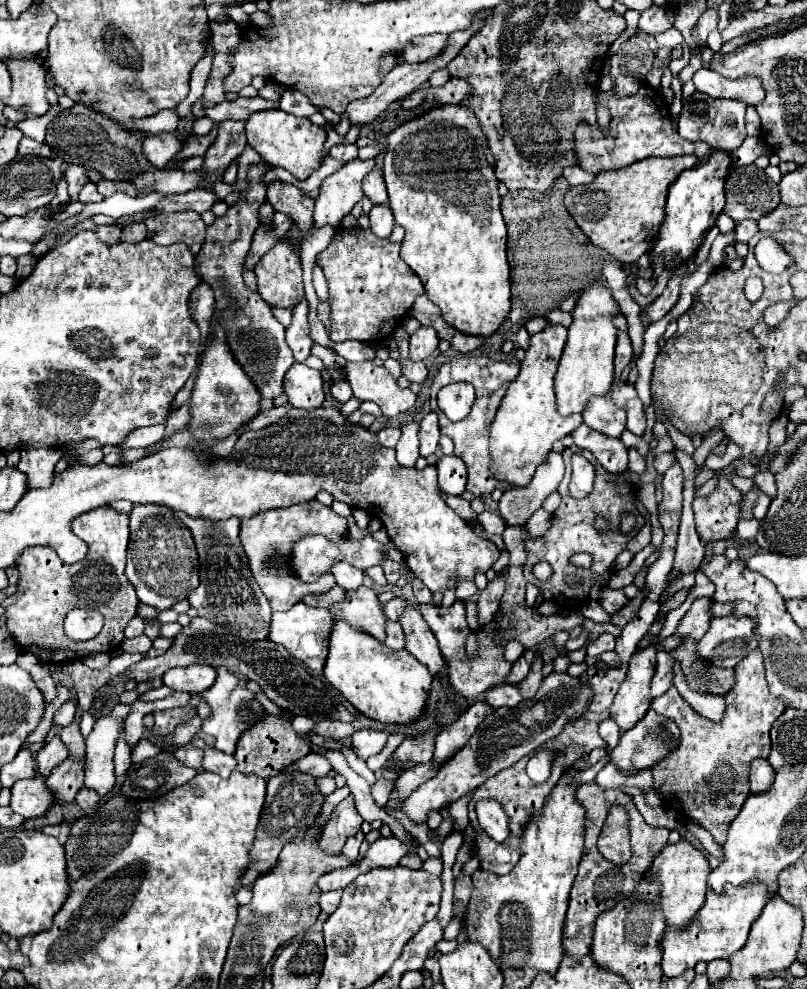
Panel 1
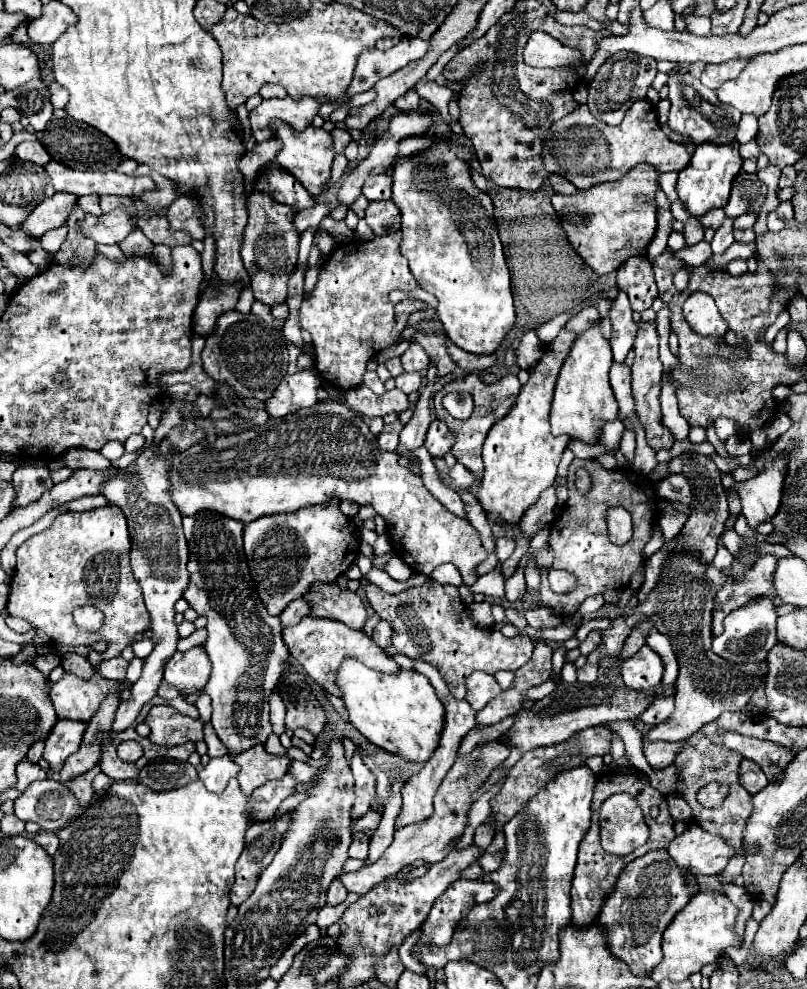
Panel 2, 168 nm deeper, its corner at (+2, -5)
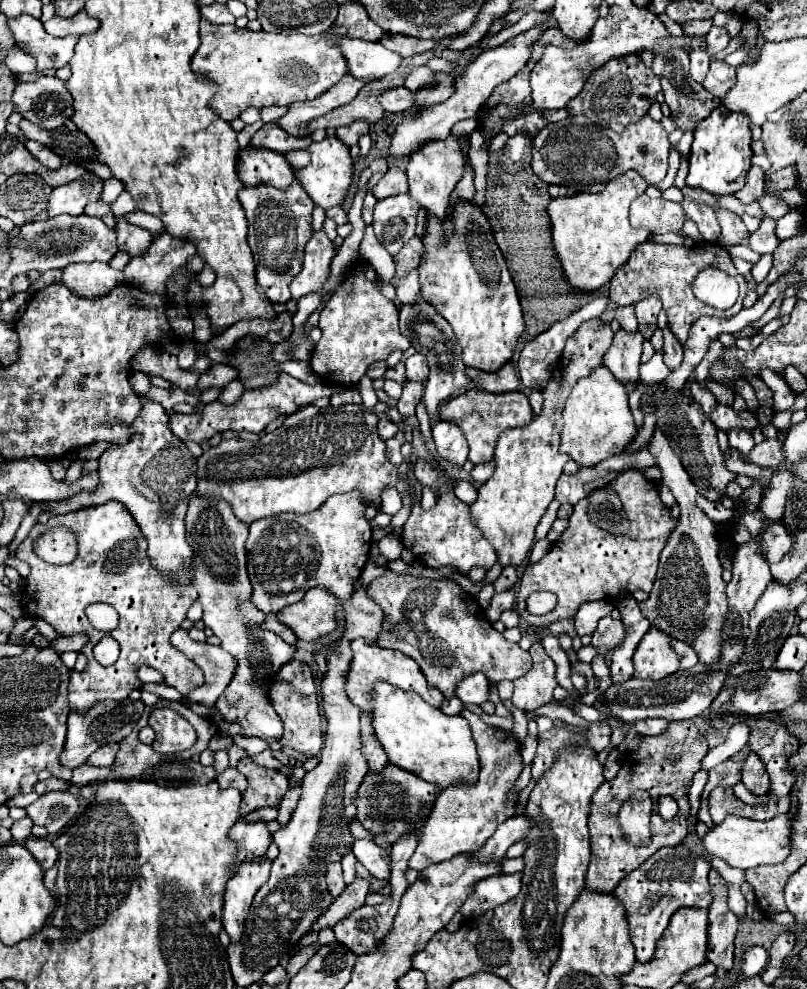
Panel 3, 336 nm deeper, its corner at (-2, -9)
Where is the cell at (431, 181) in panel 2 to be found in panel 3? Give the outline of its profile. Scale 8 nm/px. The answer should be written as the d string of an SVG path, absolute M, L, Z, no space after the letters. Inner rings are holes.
M460 201L456 203L454 209L454 235L450 237L450 241L444 245L440 241L442 235L442 225L446 221L440 221L438 217L430 215L428 217L428 225L426 225L426 235L422 239L424 243L424 257L418 265L420 271L420 291L424 295L424 299L428 299L434 309L452 325L456 339L464 351L464 363L466 367L476 367L480 371L488 371L494 373L496 369L500 369L502 365L512 361L512 355L516 351L518 339L524 333L524 317L522 317L522 309L520 309L520 301L518 301L518 293L514 287L514 281L506 269L504 257L494 241L494 235L490 231L488 219L482 213L482 209L478 205L472 205L470 201Z

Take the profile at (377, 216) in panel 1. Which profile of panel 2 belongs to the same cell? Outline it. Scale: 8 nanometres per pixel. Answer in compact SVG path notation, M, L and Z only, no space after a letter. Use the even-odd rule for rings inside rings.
M376 201L370 203L366 209L368 225L374 229L376 235L396 233L400 229L400 211L392 201Z

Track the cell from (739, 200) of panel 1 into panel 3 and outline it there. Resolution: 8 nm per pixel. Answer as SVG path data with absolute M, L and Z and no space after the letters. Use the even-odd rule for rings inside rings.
M754 165L748 171L746 185L740 191L736 191L736 197L742 203L752 203L752 201L758 201L762 195L764 195L764 171Z

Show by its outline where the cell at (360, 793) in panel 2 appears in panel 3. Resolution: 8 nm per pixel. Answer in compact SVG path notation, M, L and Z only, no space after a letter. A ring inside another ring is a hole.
M362 713L360 725L362 725L362 743L364 743L362 753L368 759L368 765L372 769L380 771L388 763L388 757L386 757L380 741L376 741L376 735L372 733L372 717L370 717L370 713Z

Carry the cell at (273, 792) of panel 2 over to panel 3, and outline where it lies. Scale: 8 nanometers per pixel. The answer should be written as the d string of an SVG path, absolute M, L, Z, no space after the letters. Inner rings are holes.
M236 823L228 835L232 837L238 849L236 867L248 861L248 857L266 855L268 845L272 843L272 835L266 829L266 823Z

